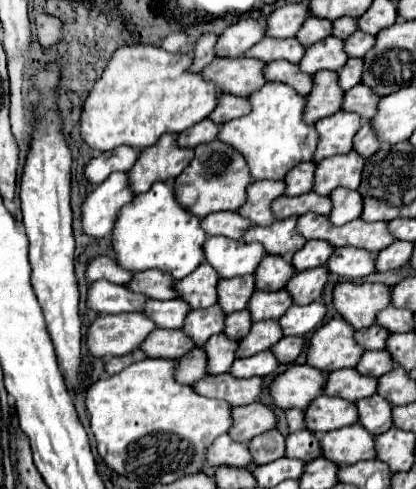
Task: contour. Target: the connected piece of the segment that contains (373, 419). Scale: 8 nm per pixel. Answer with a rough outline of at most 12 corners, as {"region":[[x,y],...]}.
{"region":[[380,395],[356,403],[358,423],[372,435],[392,427],[392,405]]}

